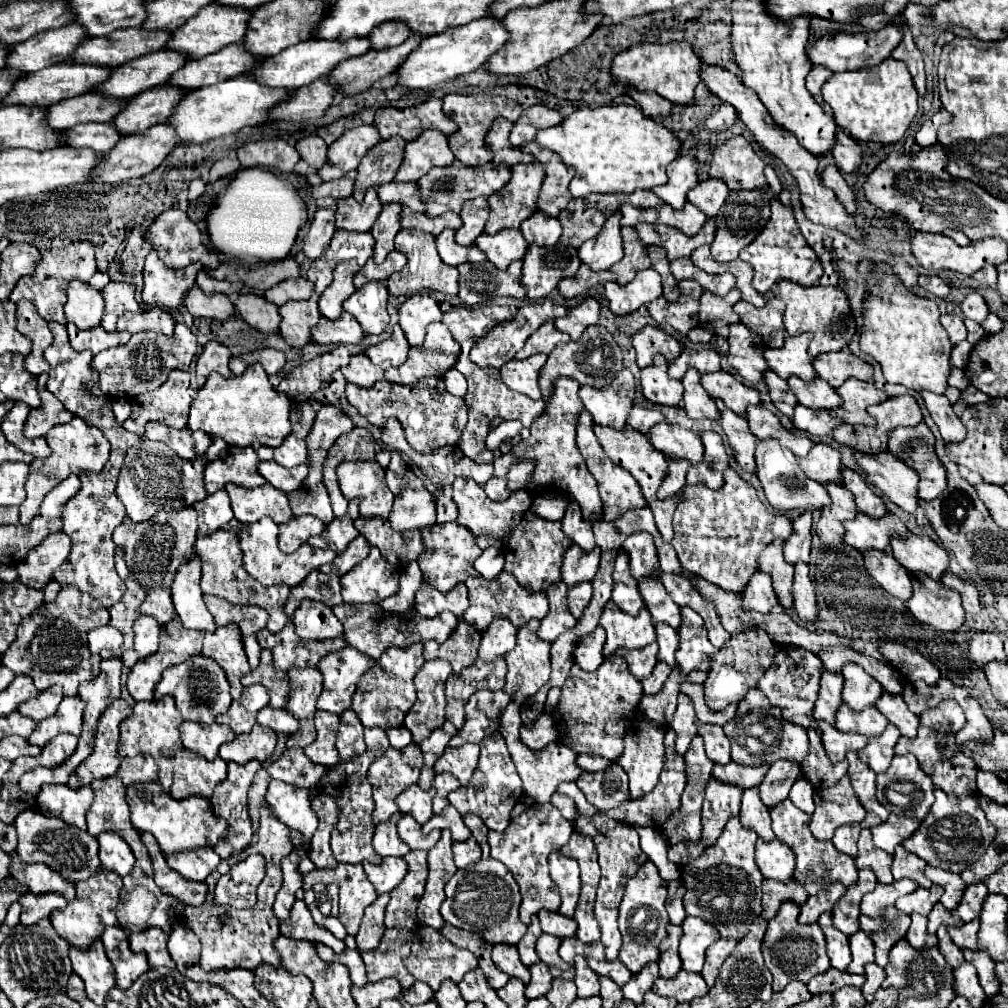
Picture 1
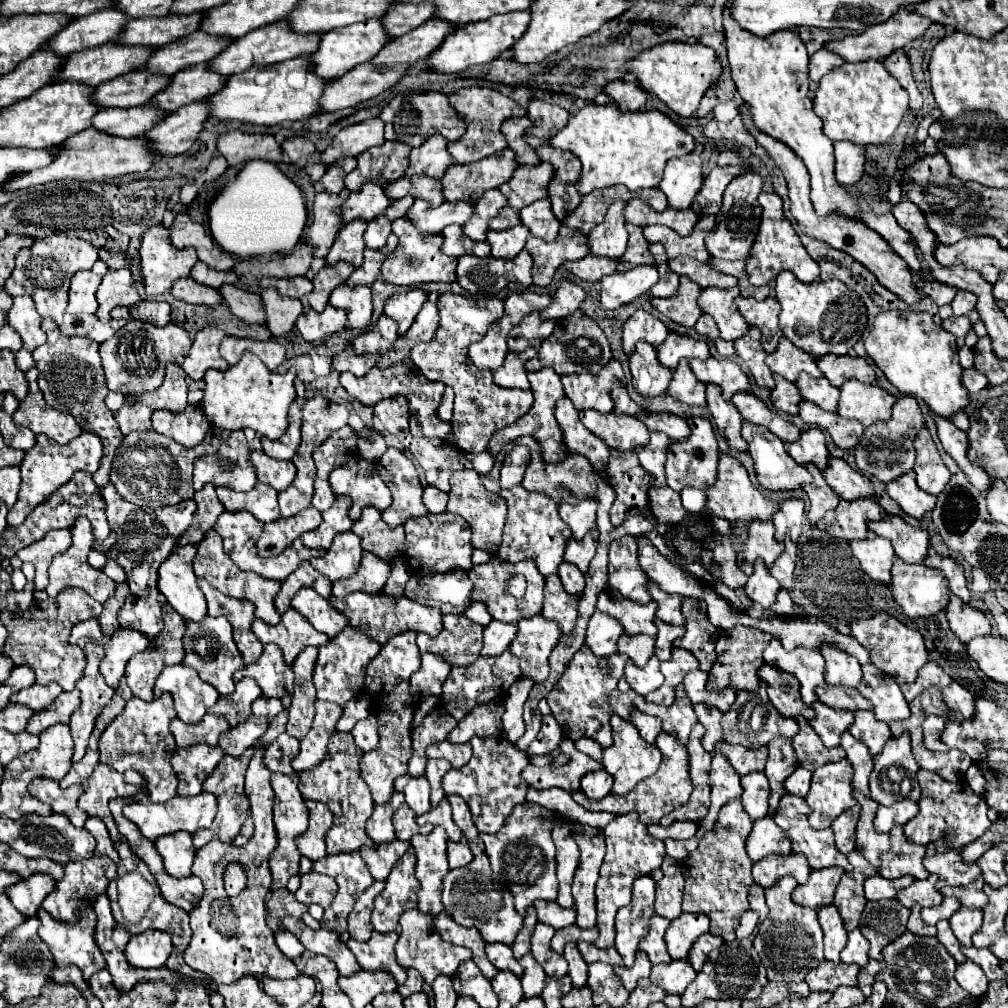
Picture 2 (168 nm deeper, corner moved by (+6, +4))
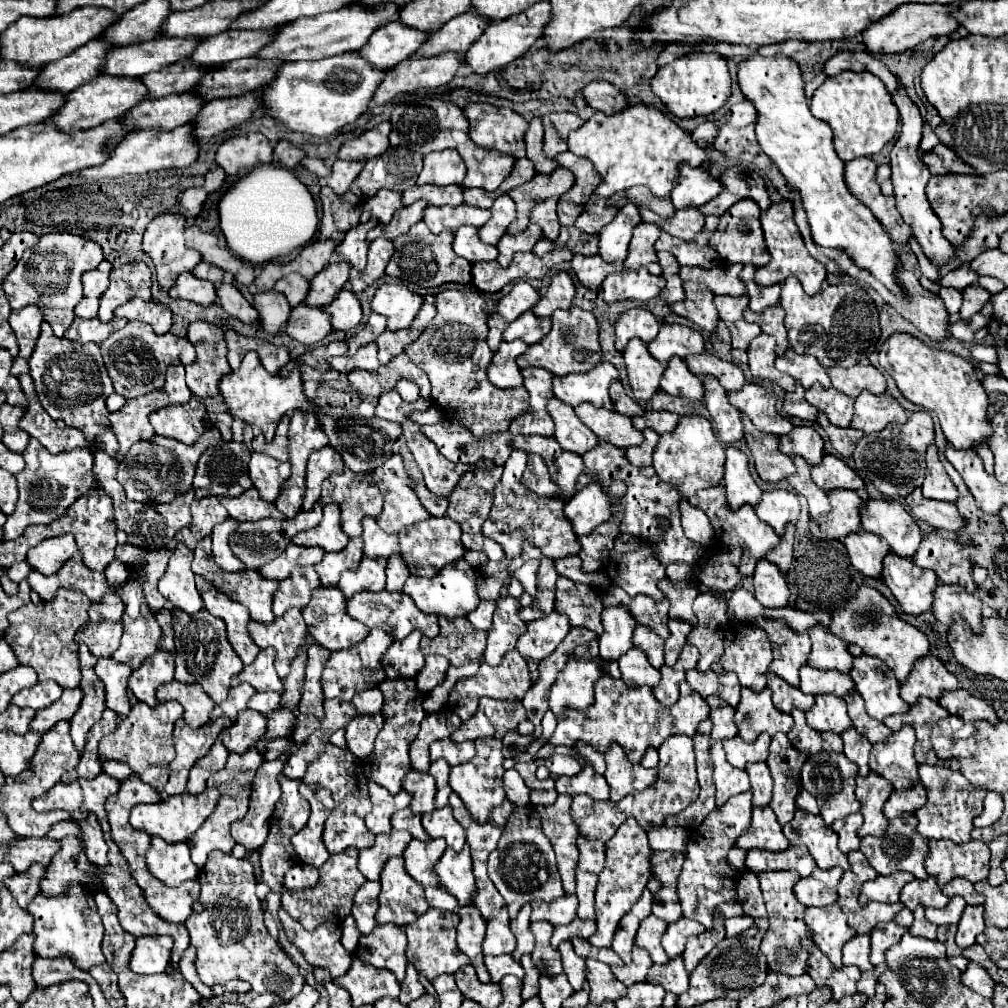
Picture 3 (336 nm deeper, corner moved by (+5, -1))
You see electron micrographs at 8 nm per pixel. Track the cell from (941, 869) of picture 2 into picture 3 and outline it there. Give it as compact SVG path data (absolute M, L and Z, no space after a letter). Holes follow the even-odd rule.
M929 841L925 869L945 887L953 877L977 883L989 873L989 847L983 841L957 845L953 841Z

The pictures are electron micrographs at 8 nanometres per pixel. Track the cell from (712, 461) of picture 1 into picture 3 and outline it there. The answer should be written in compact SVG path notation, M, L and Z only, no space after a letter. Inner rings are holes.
M701 415L681 417L673 433L661 435L657 449L653 451L653 467L661 477L661 481L685 493L687 499L693 497L699 489L719 485L723 479L723 465L725 465L725 449L713 435L711 423Z

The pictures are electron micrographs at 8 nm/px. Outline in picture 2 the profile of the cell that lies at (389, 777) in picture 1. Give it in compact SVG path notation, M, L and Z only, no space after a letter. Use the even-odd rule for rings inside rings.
M402 682L394 692L390 702L386 702L386 710L390 710L392 714L388 716L378 716L378 732L380 732L380 742L378 748L364 754L364 758L360 760L360 774L364 778L364 782L368 784L370 792L372 792L372 800L374 804L388 804L388 800L394 794L394 780L402 774L406 774L408 770L408 760L412 756L412 742L410 742L410 722L414 716L414 708L410 704L410 698L406 694L406 686L408 682Z

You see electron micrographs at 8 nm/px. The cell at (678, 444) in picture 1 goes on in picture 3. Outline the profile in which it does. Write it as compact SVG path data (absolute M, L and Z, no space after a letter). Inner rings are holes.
M649 411L649 413L641 415L641 417L633 417L635 429L643 431L645 427L651 427L659 435L673 431L673 427L677 425L677 421L679 421L679 415L671 413L671 411Z

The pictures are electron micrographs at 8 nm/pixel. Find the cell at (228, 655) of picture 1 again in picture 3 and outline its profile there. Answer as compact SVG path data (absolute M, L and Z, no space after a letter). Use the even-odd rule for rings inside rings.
M173 607L173 631L175 631L175 679L179 683L197 683L203 691L215 701L225 701L231 679L243 669L243 661L233 651L231 643L227 641L227 631L223 619L211 615L207 609L201 609L195 615L181 613L181 609Z

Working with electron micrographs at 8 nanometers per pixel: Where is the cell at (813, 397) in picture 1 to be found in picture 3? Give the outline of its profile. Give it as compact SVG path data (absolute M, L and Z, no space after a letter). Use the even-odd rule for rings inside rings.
M813 385L813 389L805 391L807 401L817 407L821 413L829 417L829 421L837 427L849 427L853 417L853 399L845 397L837 389L823 389L821 385Z

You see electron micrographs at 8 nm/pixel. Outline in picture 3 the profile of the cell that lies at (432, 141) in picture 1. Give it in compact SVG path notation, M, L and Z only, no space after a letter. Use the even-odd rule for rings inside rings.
M445 149L425 155L423 171L417 179L417 185L461 185L465 177L465 163L457 151Z

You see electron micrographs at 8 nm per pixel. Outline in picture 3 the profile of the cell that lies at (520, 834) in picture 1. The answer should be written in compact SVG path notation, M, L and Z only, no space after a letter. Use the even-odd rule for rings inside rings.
M515 807L511 813L503 835L497 843L497 849L489 855L489 877L497 891L503 895L505 905L509 909L509 917L515 919L519 909L531 901L553 901L565 895L557 871L557 861L553 853L553 845L543 833L539 819L535 819L533 807Z

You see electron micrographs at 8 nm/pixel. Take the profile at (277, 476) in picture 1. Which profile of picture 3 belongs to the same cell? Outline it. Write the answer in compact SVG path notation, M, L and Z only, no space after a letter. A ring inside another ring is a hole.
M251 453L251 461L247 465L249 477L253 481L253 487L261 493L261 497L269 503L273 503L281 491L281 485L291 475L291 465L281 463L269 455Z

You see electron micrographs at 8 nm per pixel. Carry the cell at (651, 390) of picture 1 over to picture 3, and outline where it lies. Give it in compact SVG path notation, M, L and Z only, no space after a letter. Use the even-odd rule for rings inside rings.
M641 339L629 341L629 345L623 349L623 359L635 399L647 401L653 393L659 391L665 365L649 355L647 345Z

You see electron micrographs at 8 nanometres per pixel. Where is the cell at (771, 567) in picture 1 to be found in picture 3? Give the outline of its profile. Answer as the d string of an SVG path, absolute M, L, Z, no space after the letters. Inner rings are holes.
M723 485L701 489L695 497L689 499L689 503L699 507L709 517L709 521L711 521L711 525L715 529L715 537L717 537L719 543L743 549L743 557L741 557L741 573L743 575L751 575L755 571L757 561L763 559L765 553L771 551L773 547L777 547L777 543L779 543L779 537L773 531L773 527L763 523L755 515L755 509L751 505L743 505L741 509L735 509L735 511L729 509L729 505L725 505L725 487Z

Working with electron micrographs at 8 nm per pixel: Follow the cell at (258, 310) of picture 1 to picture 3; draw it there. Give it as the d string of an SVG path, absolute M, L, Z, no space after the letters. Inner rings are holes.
M219 285L217 287L217 297L221 307L231 315L237 317L243 323L255 323L259 319L257 309L239 293L235 285Z

